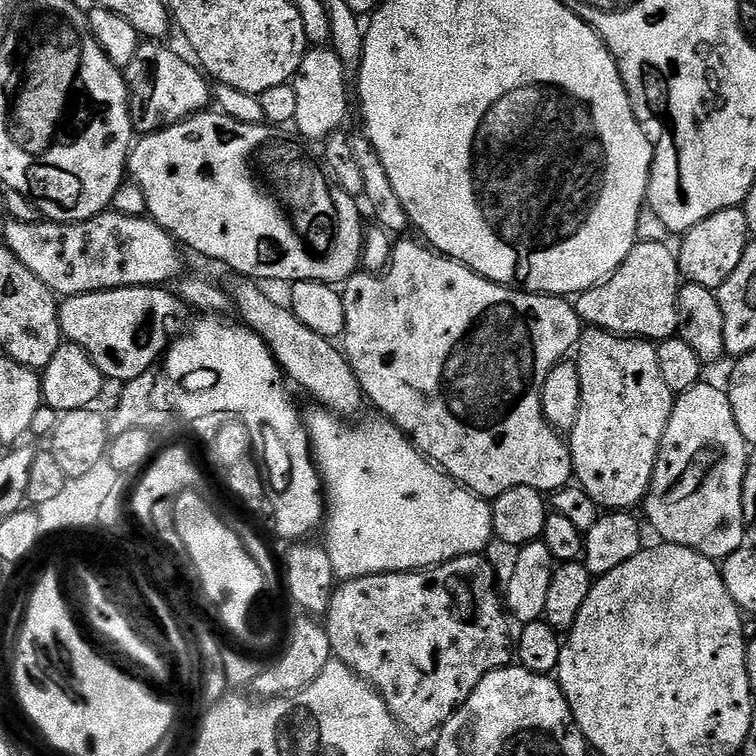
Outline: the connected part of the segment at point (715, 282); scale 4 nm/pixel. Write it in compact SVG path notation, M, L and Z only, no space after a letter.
M743 207L727 208L718 214L710 214L710 218L698 222L698 226L683 233L681 240L684 240L678 247L681 277L687 283L719 290L726 278L734 274L738 262L742 262L742 254L750 243L748 219Z

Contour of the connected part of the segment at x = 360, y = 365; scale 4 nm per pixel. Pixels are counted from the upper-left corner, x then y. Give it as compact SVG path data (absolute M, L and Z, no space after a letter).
M408 238L397 239L400 241L392 252L392 261L380 277L371 276L370 273L364 272L365 270L360 270L350 277L342 288L346 310L342 351L356 372L360 388L370 401L371 407L373 404L380 411L377 413L391 420L411 440L412 445L447 476L453 476L473 494L483 496L489 502L495 500L497 496L506 494L506 490L514 490L518 486L530 486L545 494L555 494L559 488L569 487L574 480L572 449L569 441L546 422L542 410L542 386L546 382L546 374L565 359L564 351L567 350L568 344L576 346L580 343L582 321L575 307L563 296L545 296L506 288L503 284L487 280L485 276L480 276L457 260L449 260L448 257L437 254L419 239L416 239L417 241L404 239Z

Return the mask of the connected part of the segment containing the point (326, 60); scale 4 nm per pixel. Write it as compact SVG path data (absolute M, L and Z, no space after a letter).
M316 46L305 52L304 61L294 77L294 87L298 94L298 114L294 128L301 132L299 135L305 141L324 140L331 132L339 130L340 123L348 116L350 80L344 71L344 63L331 47Z

